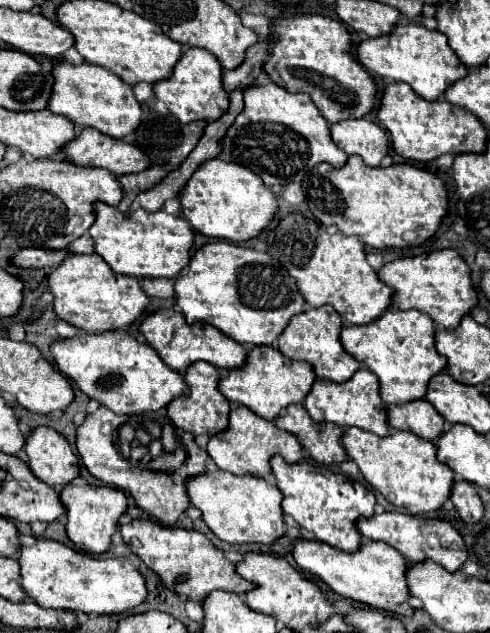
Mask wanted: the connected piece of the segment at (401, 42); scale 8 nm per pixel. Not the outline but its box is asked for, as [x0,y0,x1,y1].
[357,24,467,100]

